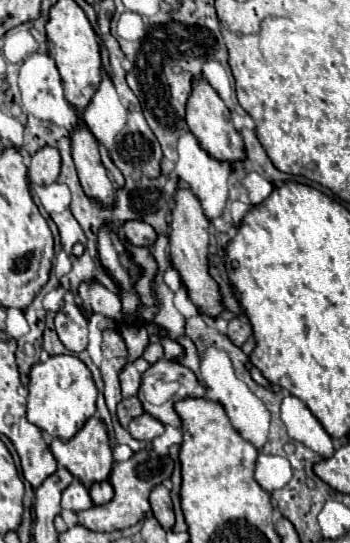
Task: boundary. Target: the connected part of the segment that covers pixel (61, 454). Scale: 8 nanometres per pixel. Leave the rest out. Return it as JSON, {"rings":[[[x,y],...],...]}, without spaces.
{"rings":[[[91,417],[91,419],[83,425],[83,429],[81,429],[71,441],[53,439],[53,441],[51,441],[51,453],[55,455],[57,463],[59,463],[61,467],[65,467],[73,477],[77,477],[87,489],[89,489],[93,483],[107,481],[109,475],[111,475],[111,469],[113,469],[111,443],[109,443],[105,425],[103,425],[97,417]]]}

